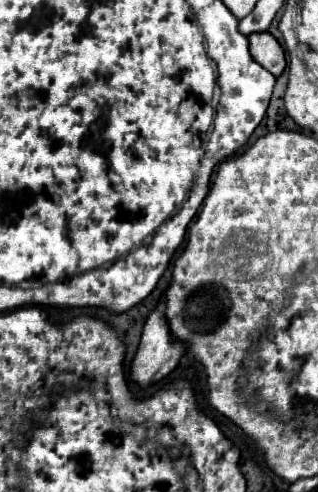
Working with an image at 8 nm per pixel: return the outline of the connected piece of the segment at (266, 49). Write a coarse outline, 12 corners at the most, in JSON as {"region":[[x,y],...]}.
{"region":[[252,33],[254,61],[274,77],[286,67],[284,49],[270,33]]}

